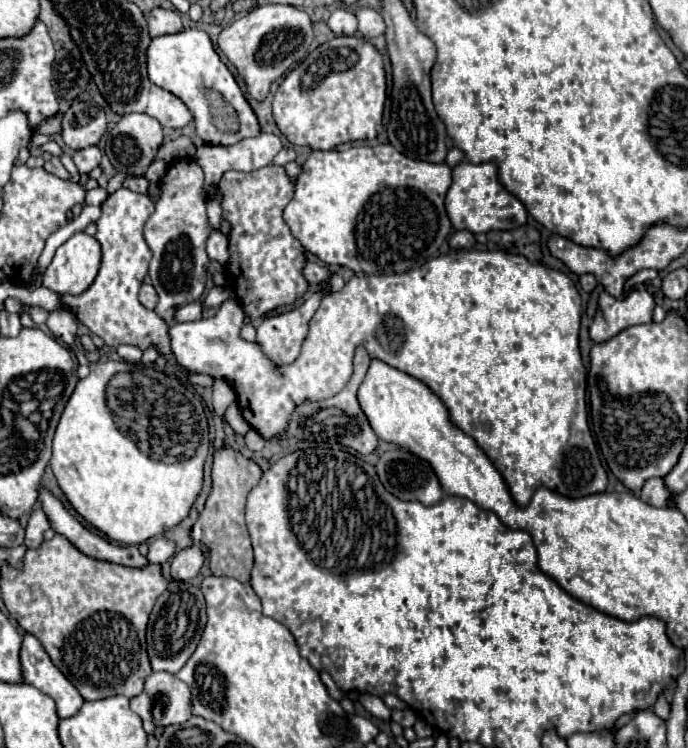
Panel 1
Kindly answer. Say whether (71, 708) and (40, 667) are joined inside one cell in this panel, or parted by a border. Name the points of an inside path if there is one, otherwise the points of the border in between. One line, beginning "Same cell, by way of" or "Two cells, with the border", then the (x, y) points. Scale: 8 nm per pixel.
Same cell, by way of (59, 680)

